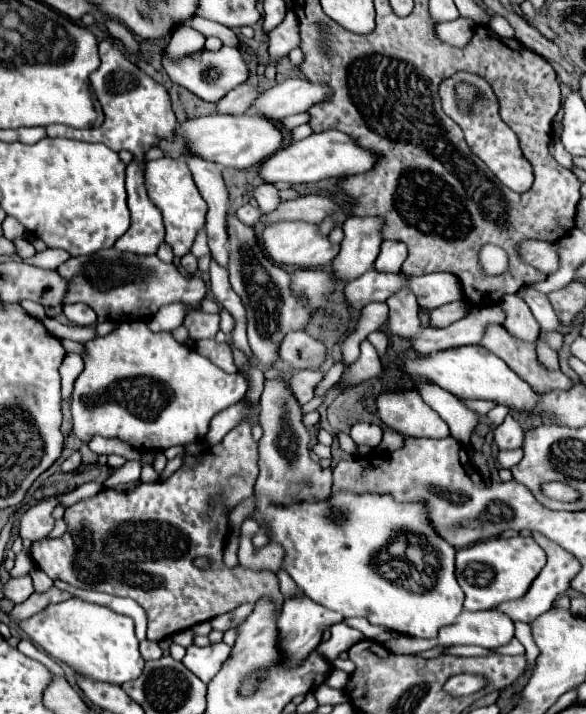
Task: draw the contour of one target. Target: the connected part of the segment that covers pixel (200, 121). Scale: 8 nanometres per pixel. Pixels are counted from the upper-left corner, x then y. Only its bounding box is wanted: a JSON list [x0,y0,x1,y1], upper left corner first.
[158,113,282,169]

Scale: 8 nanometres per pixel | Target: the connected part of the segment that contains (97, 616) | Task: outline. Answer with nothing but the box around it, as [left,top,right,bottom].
[18,599,144,683]

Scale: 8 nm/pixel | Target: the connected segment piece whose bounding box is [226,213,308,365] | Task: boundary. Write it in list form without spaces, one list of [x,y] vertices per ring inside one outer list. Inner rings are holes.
[[[236,215],[226,217],[226,231],[228,231],[228,273],[232,273],[232,289],[240,295],[242,305],[248,311],[248,341],[252,353],[258,357],[260,363],[268,365],[278,359],[278,345],[282,337],[290,331],[304,329],[308,321],[308,307],[304,301],[296,299],[290,289],[288,281],[290,275],[274,265],[260,249],[256,231],[244,225]]]

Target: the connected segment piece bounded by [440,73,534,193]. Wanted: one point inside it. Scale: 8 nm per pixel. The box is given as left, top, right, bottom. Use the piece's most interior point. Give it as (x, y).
(487, 138)

